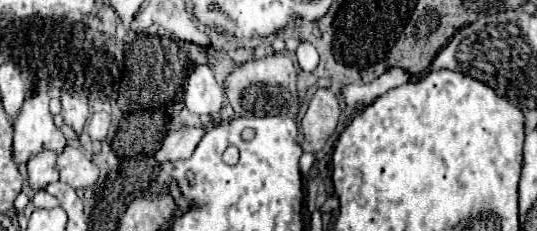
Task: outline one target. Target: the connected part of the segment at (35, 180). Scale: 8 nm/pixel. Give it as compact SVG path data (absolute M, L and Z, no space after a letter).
M41 150L37 156L33 156L27 162L29 170L29 184L37 192L49 182L59 180L59 170L57 170L57 152L53 150Z

